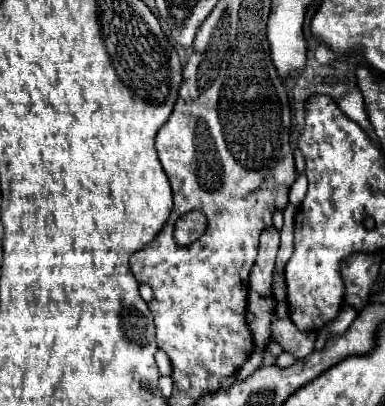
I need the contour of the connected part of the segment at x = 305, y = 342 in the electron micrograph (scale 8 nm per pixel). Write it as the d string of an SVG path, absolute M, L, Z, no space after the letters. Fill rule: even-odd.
M272 313L270 329L272 329L272 339L278 345L282 345L286 353L292 353L296 359L304 359L314 351L316 333L300 333L298 329L294 329L290 317L276 317L276 313Z

